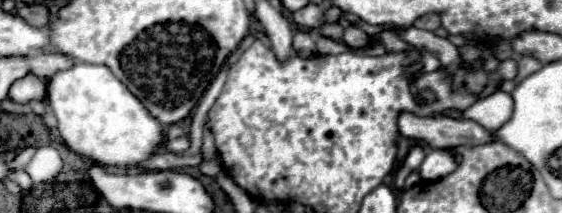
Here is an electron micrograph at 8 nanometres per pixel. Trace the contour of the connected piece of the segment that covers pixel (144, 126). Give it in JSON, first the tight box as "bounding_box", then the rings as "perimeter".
{"bounding_box":[47,63,165,167],"perimeter":[[[77,63],[67,71],[59,71],[47,85],[47,101],[53,107],[53,113],[59,121],[57,129],[63,141],[69,149],[73,149],[77,155],[93,161],[95,165],[117,165],[117,167],[133,167],[139,165],[155,155],[155,151],[161,147],[165,135],[163,125],[147,113],[147,107],[111,73],[105,65],[89,65],[89,63]]]}

